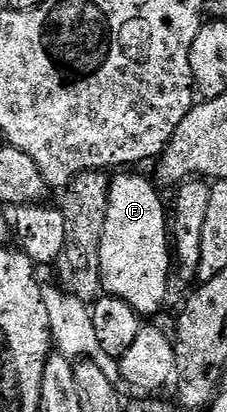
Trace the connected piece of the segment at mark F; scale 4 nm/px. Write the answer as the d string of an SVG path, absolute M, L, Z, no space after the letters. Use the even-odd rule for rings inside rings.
M121 171L109 182L107 199L107 223L103 223L103 243L99 247L101 287L108 296L123 299L142 318L153 316L165 305L169 293L169 261L171 265L171 229L167 224L167 205L157 194L158 186L152 180L140 177L137 171Z

